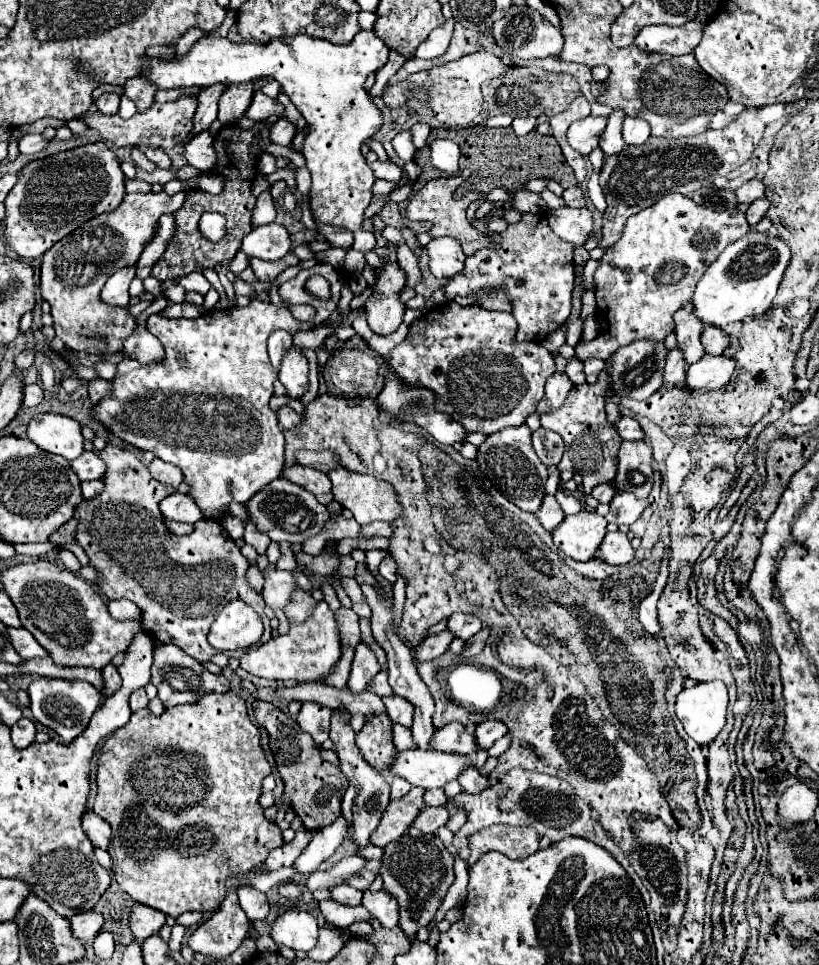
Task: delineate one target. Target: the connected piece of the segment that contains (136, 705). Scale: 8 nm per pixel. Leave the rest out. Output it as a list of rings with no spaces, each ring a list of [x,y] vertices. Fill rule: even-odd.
[[[138,688],[138,690],[134,690],[134,692],[130,694],[130,710],[132,710],[132,712],[146,708],[146,704],[148,704],[148,696],[146,696],[144,688]]]

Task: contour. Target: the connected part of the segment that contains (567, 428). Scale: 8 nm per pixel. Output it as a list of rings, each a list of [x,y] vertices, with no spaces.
[[[602,370],[596,384],[572,386],[568,398],[558,410],[540,416],[544,428],[554,430],[564,438],[566,448],[558,464],[558,470],[570,470],[572,474],[578,474],[582,478],[582,486],[586,494],[590,494],[594,486],[614,480],[614,456],[618,454],[618,444],[622,442],[616,430],[606,420],[606,412],[604,412],[606,388],[608,388],[608,376]]]

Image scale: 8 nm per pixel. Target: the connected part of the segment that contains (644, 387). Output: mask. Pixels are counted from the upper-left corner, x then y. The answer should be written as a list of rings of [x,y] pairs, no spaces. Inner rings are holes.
[[[636,340],[634,344],[618,348],[606,360],[606,372],[610,376],[610,392],[614,398],[632,398],[646,400],[662,386],[662,368],[666,362],[664,344],[654,344],[654,340]]]

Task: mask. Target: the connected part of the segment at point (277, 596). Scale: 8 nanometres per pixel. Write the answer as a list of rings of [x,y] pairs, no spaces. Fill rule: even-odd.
[[[272,568],[266,574],[266,582],[264,582],[262,596],[264,596],[266,604],[272,610],[284,610],[284,606],[290,602],[290,596],[292,596],[292,592],[296,588],[298,588],[298,582],[296,582],[292,570]]]

